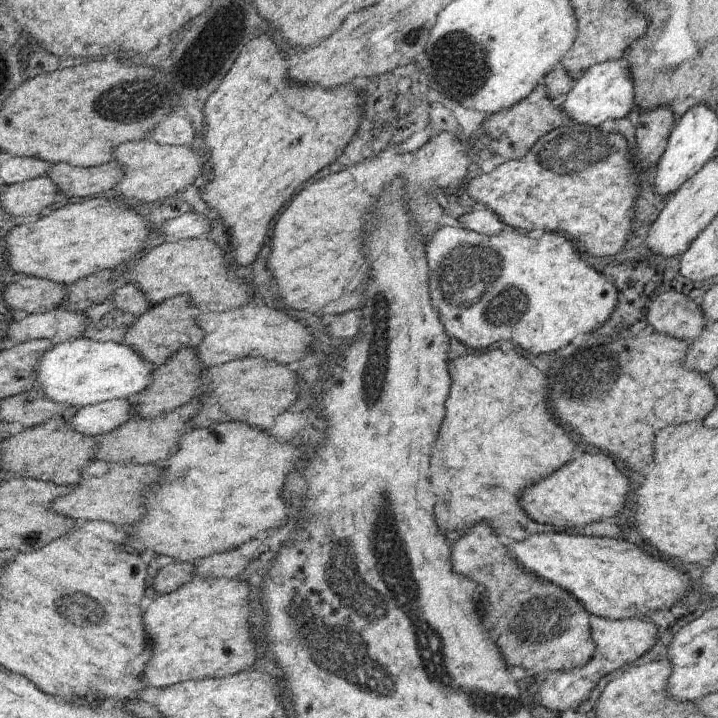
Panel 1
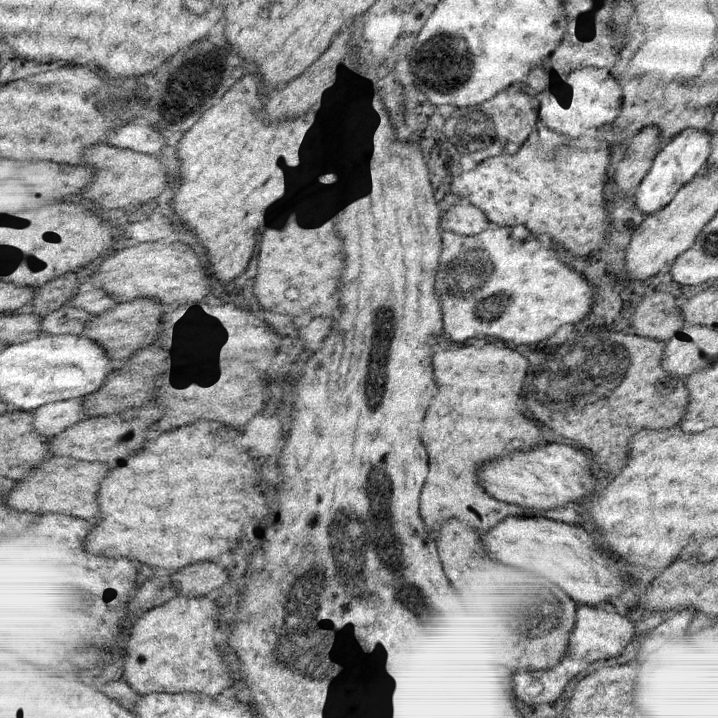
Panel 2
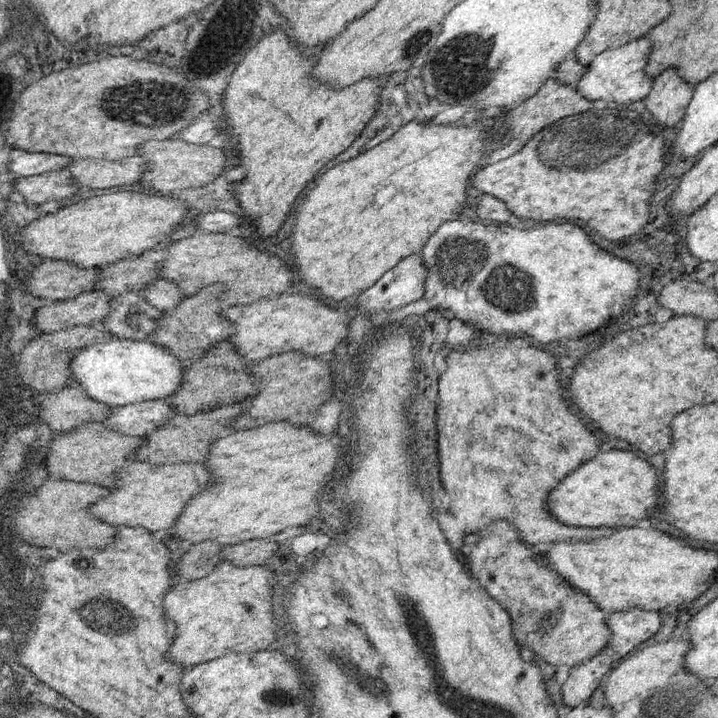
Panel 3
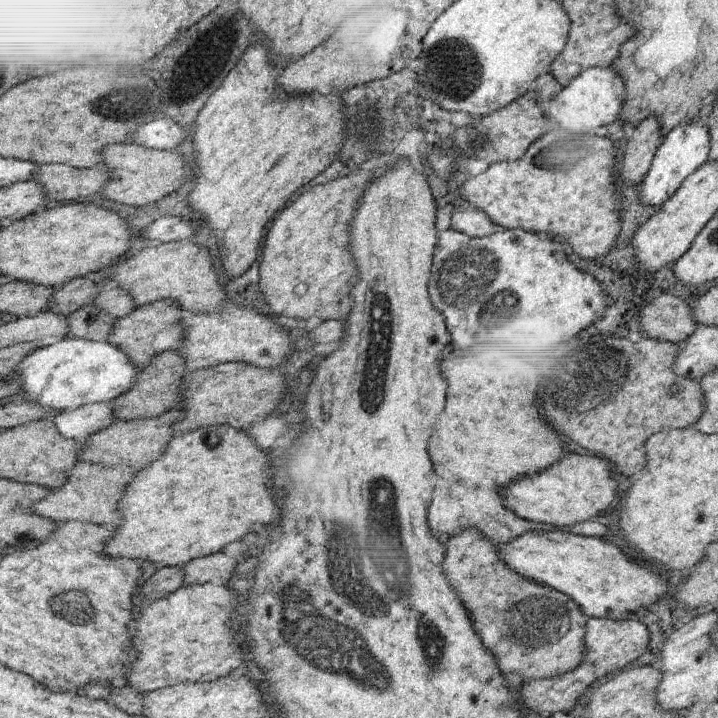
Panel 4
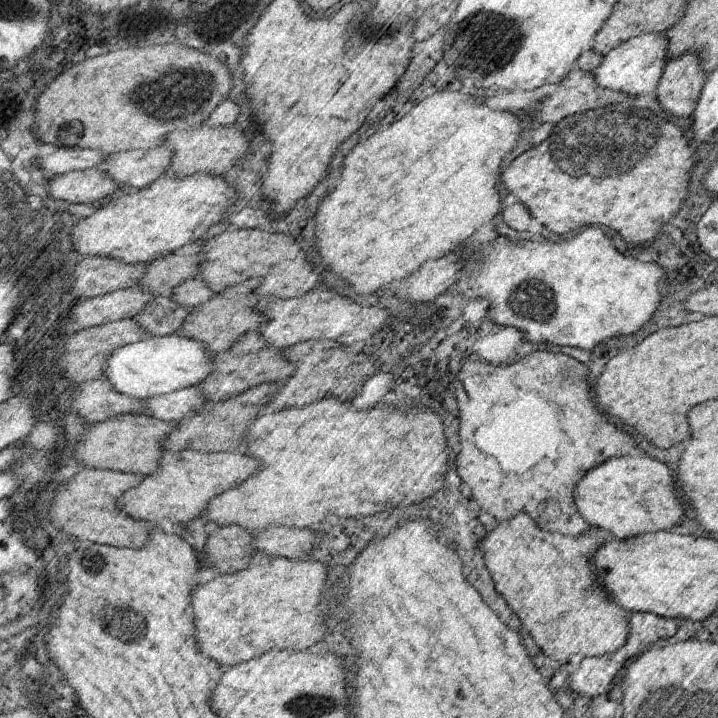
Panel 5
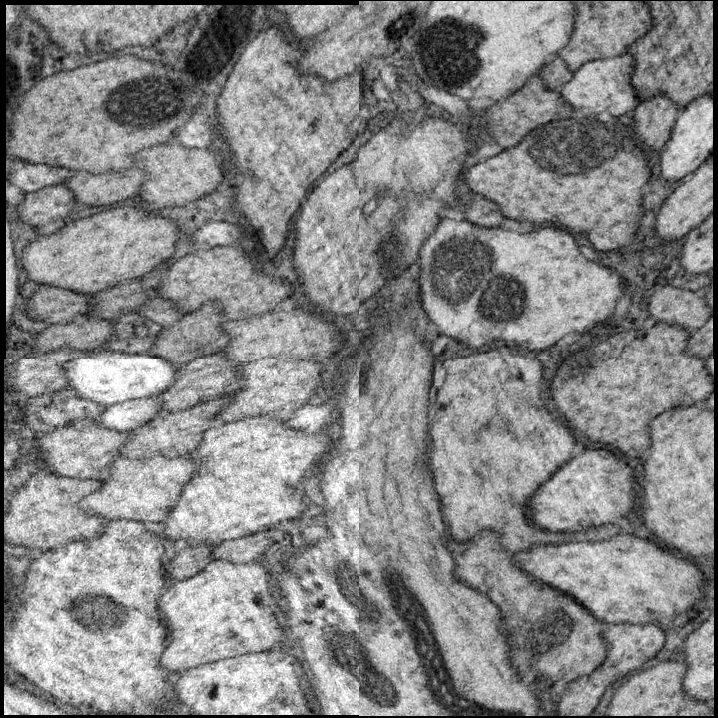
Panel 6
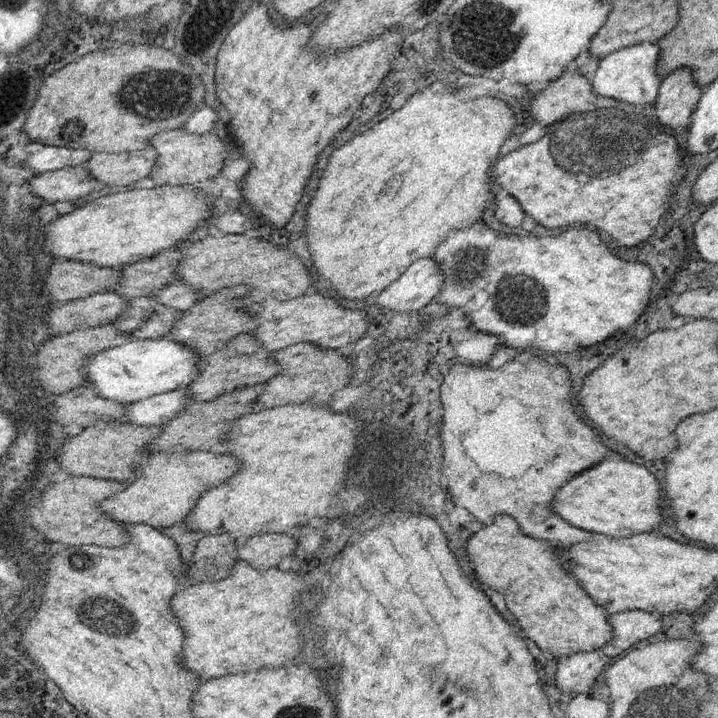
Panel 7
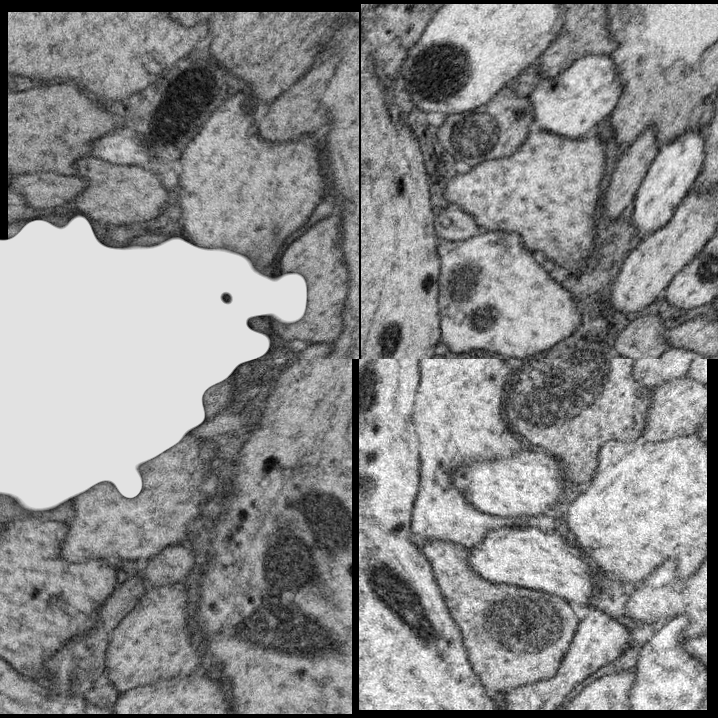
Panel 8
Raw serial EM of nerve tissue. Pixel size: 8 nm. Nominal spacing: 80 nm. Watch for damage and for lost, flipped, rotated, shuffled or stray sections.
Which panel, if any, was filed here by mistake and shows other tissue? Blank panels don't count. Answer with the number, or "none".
none

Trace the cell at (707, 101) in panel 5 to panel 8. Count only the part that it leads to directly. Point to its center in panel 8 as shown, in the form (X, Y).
(675, 170)

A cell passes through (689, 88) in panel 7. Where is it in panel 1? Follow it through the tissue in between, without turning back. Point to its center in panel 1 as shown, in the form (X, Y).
(654, 127)

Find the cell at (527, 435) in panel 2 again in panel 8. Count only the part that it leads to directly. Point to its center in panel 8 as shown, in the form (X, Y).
(459, 416)

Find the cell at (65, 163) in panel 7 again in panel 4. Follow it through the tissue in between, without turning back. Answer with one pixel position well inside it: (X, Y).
(7, 171)

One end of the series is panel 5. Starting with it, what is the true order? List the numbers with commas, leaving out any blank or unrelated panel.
5, 7, 3, 6, 1, 4, 2, 8

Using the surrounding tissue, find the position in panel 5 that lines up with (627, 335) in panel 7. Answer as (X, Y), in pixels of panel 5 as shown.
(630, 333)

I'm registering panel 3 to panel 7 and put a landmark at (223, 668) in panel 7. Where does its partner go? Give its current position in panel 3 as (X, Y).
(218, 649)

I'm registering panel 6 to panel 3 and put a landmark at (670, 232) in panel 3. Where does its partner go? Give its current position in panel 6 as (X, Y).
(671, 240)

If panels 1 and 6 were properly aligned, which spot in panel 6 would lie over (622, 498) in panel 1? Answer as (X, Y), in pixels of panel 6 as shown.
(614, 495)

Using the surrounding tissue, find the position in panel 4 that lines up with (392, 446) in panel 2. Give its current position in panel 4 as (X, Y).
(395, 456)

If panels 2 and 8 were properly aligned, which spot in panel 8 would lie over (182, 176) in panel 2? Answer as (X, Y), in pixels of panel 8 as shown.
(197, 192)

